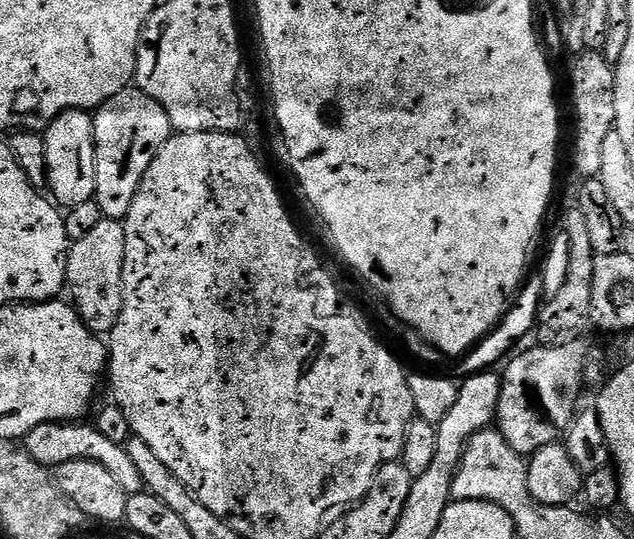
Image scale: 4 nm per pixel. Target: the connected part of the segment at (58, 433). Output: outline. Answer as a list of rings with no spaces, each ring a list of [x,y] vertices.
[[[85,420],[40,423],[40,427],[26,434],[24,448],[32,455],[32,459],[36,459],[36,463],[45,465],[51,471],[57,469],[60,463],[68,463],[72,459],[88,459],[92,463],[100,463],[100,467],[108,470],[116,478],[116,483],[124,487],[127,495],[143,492],[140,471],[132,464],[125,445],[112,443],[112,439],[100,435],[98,428]]]

